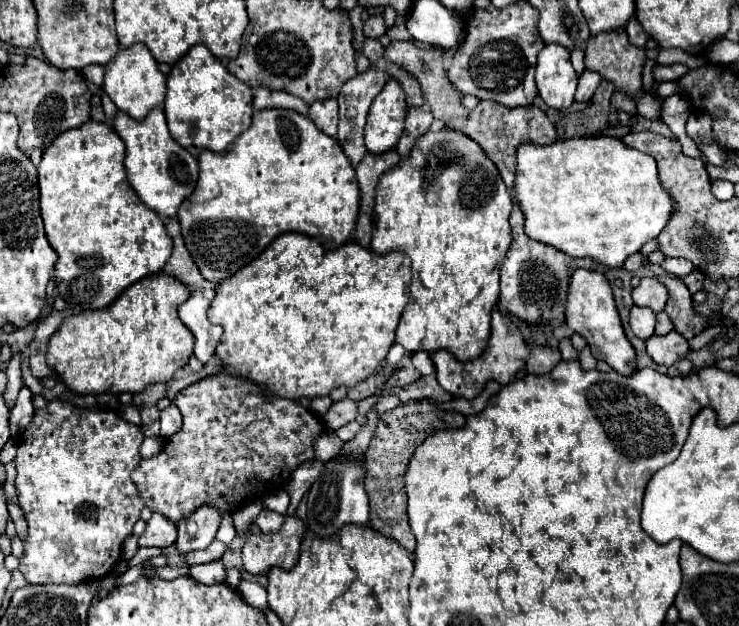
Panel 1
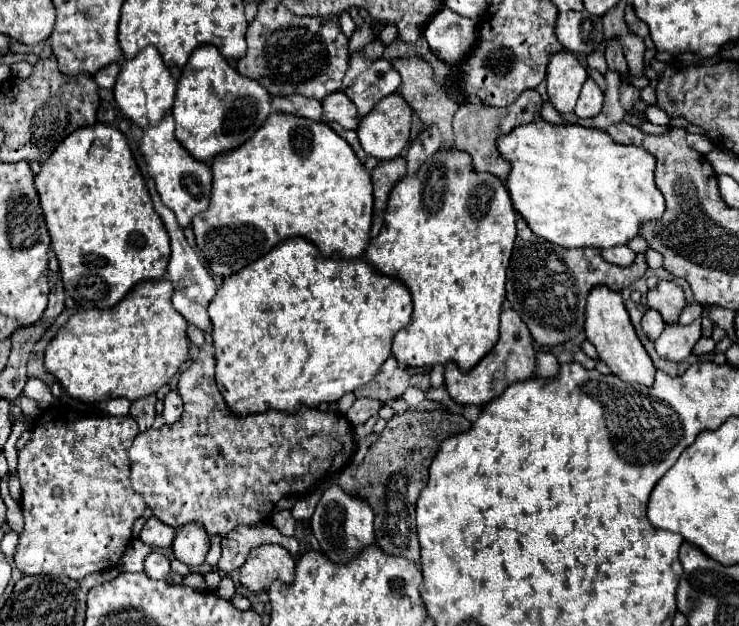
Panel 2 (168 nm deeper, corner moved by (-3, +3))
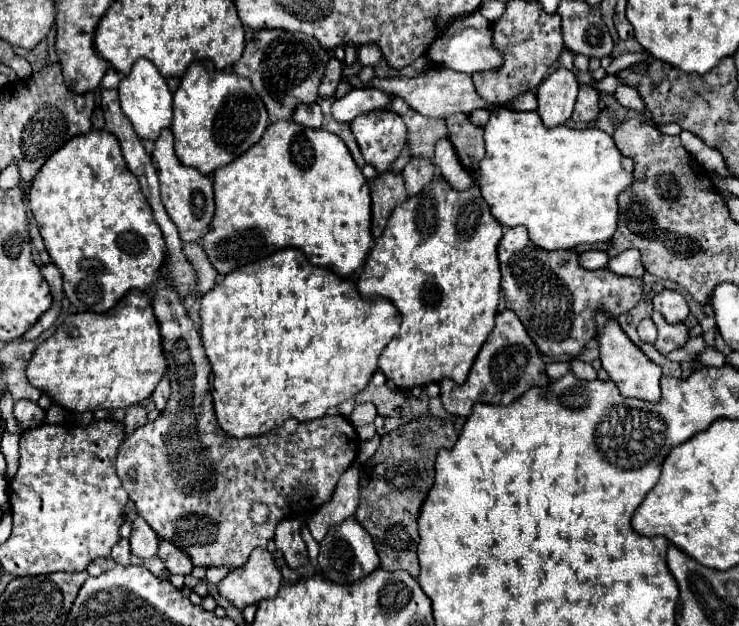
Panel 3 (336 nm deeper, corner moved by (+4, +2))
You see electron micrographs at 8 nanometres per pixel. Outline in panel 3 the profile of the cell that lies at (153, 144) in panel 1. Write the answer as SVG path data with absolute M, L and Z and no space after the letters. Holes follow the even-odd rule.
M163 130L159 140L155 142L155 152L153 152L153 164L159 174L161 182L161 200L167 208L167 214L171 216L173 224L179 230L179 236L183 242L199 242L213 220L215 214L215 202L213 202L213 180L197 172L195 168L187 168L179 162L173 150L173 134L171 130Z

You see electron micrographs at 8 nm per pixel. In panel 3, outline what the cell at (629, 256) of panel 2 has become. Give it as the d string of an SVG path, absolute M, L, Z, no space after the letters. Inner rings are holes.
M589 250L589 252L583 252L579 256L579 264L583 268L589 268L589 270L599 270L599 268L605 268L607 266L607 260L609 256L601 250Z

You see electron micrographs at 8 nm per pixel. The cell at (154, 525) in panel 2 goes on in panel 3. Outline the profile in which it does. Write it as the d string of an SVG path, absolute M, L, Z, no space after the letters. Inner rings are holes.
M137 516L131 524L131 536L129 536L129 544L131 544L131 554L139 556L139 558L151 558L157 552L159 546L159 536L155 536L155 532L151 532L151 526Z

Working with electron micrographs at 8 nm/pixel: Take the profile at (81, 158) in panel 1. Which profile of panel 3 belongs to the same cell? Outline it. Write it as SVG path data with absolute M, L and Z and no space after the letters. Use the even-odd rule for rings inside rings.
M91 130L91 132L87 132L87 136L75 136L75 140L69 140L63 148L59 148L59 152L55 152L55 156L51 156L51 160L47 160L47 164L43 164L43 168L39 170L39 176L35 176L35 184L31 184L31 190L29 190L29 204L31 204L31 210L33 210L33 218L35 218L37 226L39 226L41 238L45 242L45 248L47 248L49 256L51 256L53 264L63 274L65 296L69 298L69 302L79 312L107 312L129 290L147 290L161 276L161 270L163 270L163 264L165 264L165 240L163 240L163 234L161 234L157 222L153 220L151 206L149 206L147 198L143 196L143 192L139 188L137 176L125 166L125 158L121 154L119 140L111 132L107 132L107 130Z

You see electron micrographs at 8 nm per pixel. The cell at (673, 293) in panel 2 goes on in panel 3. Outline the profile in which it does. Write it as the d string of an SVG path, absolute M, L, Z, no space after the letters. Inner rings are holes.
M663 290L653 298L653 308L665 316L669 324L683 322L689 316L687 300L675 290Z

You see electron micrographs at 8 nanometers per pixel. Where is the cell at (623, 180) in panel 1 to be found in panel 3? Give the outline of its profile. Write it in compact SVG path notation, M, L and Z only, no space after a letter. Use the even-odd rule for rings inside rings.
M497 108L489 122L485 124L485 158L481 160L479 164L479 176L477 176L477 182L479 182L479 190L485 198L485 202L489 204L491 208L491 214L493 218L501 224L501 226L525 226L529 230L529 238L535 246L547 250L547 252L553 252L553 250L567 250L567 248L573 248L577 244L599 244L599 242L607 242L615 228L617 228L617 216L619 216L619 206L617 206L617 196L621 190L625 190L633 176L631 176L631 160L629 158L623 158L623 154L617 152L615 148L615 142L613 138L603 132L603 130L597 130L597 128L591 128L591 130L573 130L573 128L567 128L567 126L555 126L555 128L545 128L539 114L537 112L513 112L513 110L507 110L507 108Z

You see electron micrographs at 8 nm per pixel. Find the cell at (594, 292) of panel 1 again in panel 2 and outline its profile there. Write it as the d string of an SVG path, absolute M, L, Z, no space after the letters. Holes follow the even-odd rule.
M596 285L588 293L584 335L596 347L598 357L610 367L610 371L614 375L620 375L620 379L632 381L632 383L642 383L642 385L650 385L654 381L656 369L630 323L630 317L624 309L624 303L622 303L622 297L618 291L612 291L610 287L604 287L604 285Z

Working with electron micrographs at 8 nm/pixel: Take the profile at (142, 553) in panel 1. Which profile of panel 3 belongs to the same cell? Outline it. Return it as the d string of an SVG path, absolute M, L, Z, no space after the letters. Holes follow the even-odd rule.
M119 540L119 542L113 546L111 558L113 558L117 564L129 564L129 562L131 562L131 550L129 550L129 542L127 542L127 540Z

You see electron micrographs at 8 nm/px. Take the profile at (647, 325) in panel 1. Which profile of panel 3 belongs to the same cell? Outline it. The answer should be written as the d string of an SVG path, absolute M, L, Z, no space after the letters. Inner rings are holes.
M651 318L641 320L641 324L637 326L637 334L639 334L639 338L641 338L643 342L653 344L655 338L657 338L657 326L655 326L655 322L653 322Z

